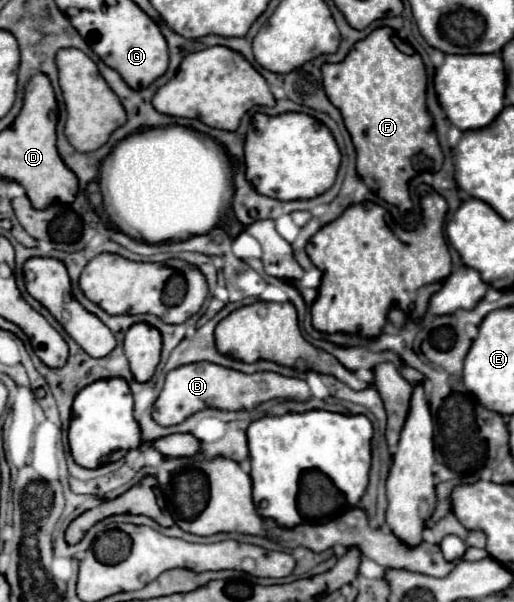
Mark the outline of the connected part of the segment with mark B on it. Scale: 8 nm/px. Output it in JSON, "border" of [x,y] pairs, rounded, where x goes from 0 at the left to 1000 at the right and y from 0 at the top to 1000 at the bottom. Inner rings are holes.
{"border":[[[368,603],[360,610],[344,610],[325,620],[313,656],[305,659],[298,676],[298,696],[309,706],[348,706],[364,693],[372,693],[375,686],[399,676],[418,676],[438,683],[492,679],[504,669],[523,666],[531,659],[593,666],[605,659],[605,650],[589,630],[551,626],[527,616],[504,616],[504,620],[481,623],[469,616],[453,616],[446,610],[430,610],[422,603]]]}

